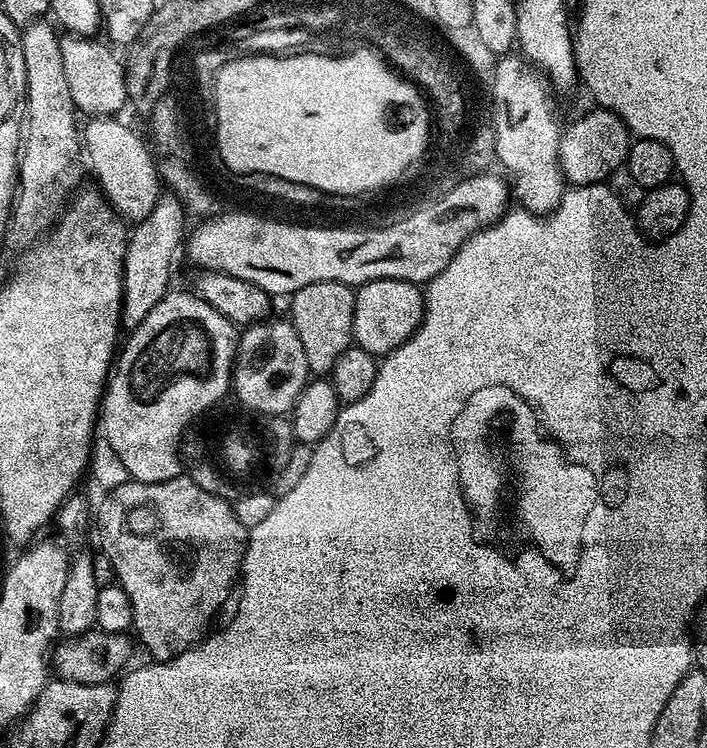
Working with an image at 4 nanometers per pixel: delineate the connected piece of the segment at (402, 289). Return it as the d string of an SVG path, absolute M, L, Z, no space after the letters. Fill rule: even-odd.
M371 280L355 289L356 305L352 338L355 347L377 358L387 357L418 330L424 317L424 294L415 283L406 280Z

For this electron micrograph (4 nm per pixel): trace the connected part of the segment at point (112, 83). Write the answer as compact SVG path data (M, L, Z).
M72 33L63 35L62 64L65 67L66 82L69 83L72 104L77 111L92 118L110 118L117 115L124 106L127 107L127 88L125 86L123 61L110 52L109 45L104 46L99 40L76 36Z

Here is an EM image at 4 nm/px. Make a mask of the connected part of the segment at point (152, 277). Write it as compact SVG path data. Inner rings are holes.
M162 194L158 198L154 210L150 210L150 214L146 214L146 218L133 227L136 228L133 232L131 229L130 235L127 237L128 249L124 252L124 297L120 303L120 322L125 329L137 328L140 320L146 318L146 314L150 310L154 310L158 301L168 295L170 291L168 279L172 276L172 259L176 256L176 247L179 244L181 247L182 237L185 235L184 222L186 222L186 215L180 200L173 194Z

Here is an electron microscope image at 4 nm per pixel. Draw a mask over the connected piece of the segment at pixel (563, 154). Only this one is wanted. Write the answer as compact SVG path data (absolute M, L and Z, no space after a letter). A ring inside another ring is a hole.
M596 106L593 109L578 117L572 124L572 132L565 131L560 138L560 171L572 186L607 181L611 172L625 167L628 158L630 133L624 119L607 108Z

